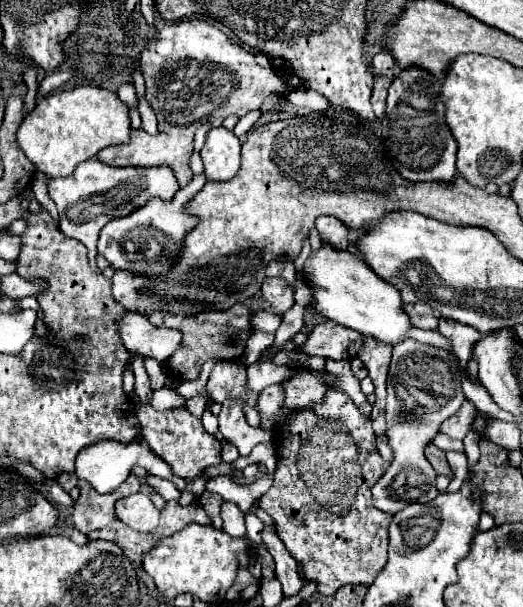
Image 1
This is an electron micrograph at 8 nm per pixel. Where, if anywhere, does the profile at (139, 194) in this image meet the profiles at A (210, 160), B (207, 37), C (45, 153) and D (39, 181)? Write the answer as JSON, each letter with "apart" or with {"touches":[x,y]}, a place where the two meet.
{"A":"apart","B":{"touches":[142,166]},"C":{"touches":[74,169]},"D":{"touches":[53,201]}}

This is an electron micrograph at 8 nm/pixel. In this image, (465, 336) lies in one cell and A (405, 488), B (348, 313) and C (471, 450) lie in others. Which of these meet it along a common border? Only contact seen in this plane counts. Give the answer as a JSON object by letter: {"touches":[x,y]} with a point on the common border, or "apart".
{"A":{"touches":[456,358]},"B":"apart","C":"apart"}

